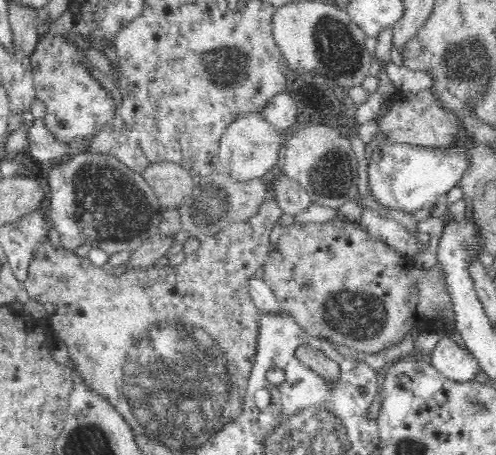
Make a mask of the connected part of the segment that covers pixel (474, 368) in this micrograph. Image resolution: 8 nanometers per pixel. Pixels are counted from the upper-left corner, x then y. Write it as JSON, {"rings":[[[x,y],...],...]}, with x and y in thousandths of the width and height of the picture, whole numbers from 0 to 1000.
{"rings":[[[897,736],[861,793],[893,829],[917,840],[954,837],[968,807],[958,782],[911,736]]]}

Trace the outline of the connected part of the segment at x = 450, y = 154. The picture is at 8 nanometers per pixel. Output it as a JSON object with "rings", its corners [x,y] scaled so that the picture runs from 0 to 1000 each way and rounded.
{"rings":[[[780,308],[754,327],[740,365],[738,426],[750,426],[782,462],[831,470],[847,457],[873,457],[881,440],[893,440],[921,409],[931,374],[940,374],[940,341],[931,327],[869,327]]]}

